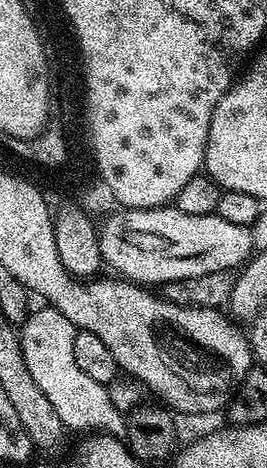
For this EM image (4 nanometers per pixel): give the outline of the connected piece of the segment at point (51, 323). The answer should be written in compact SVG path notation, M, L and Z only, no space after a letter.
M48 306L32 311L29 319L24 321L25 330L21 332L24 347L24 362L31 373L36 386L51 401L51 406L58 412L60 421L68 431L104 432L106 435L124 437L126 417L111 403L107 386L92 381L76 365L75 334L78 329L59 313Z

